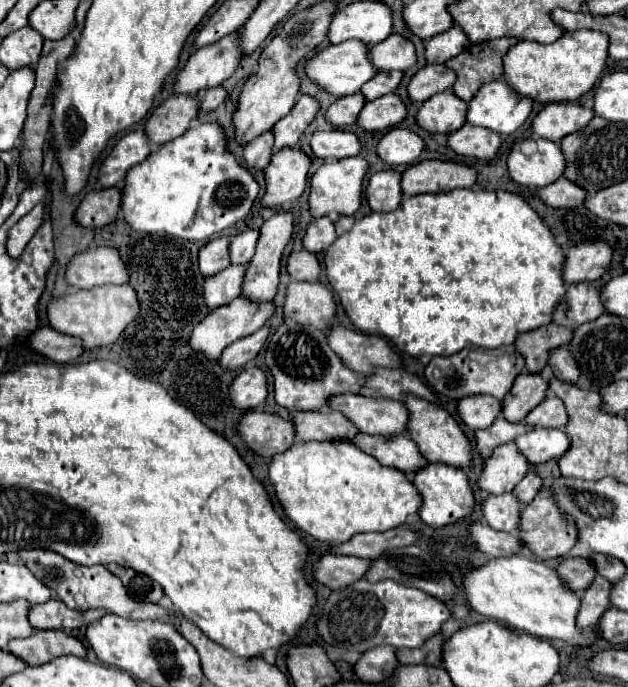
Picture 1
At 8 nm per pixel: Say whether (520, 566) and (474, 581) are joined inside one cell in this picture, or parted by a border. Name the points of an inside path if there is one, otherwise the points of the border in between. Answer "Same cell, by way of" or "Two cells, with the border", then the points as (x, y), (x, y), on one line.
Same cell, by way of (520, 570), (502, 594)

